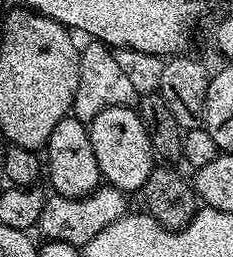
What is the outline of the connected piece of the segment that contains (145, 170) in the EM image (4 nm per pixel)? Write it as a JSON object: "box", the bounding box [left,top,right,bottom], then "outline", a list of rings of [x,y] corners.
{"box":[88,106,156,192],"outline":[[[133,106],[104,109],[104,113],[96,113],[96,117],[88,124],[88,130],[92,153],[96,153],[96,165],[102,179],[121,191],[141,192],[142,186],[155,174],[156,156],[137,110]]]}

